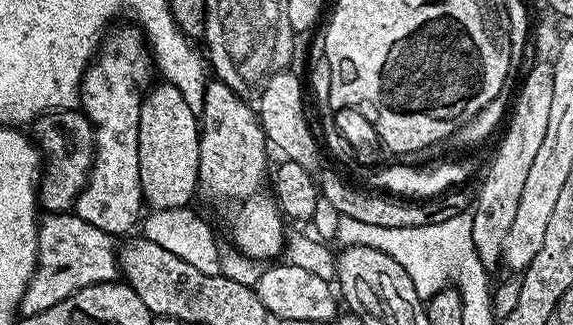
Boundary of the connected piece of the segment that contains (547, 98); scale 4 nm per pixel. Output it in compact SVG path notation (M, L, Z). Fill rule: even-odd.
M539 63L526 77L521 78L522 90L516 93L516 100L508 117L510 126L498 145L498 154L495 155L494 162L482 181L482 190L479 191L478 197L476 193L476 208L472 213L472 243L476 243L480 263L484 263L487 271L494 271L502 261L504 241L508 239L508 229L512 227L512 219L516 216L516 207L520 204L520 194L524 192L524 182L528 180L532 159L536 159L536 151L544 139L544 131L548 131L553 82L554 67L550 63Z

